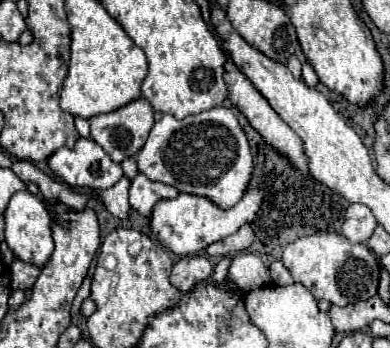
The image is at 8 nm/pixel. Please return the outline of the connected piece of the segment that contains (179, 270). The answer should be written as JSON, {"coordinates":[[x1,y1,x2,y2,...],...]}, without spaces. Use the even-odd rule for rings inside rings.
{"coordinates":[[186,256,180,262,174,264,172,274,170,274,170,282,182,292,186,294,198,280,206,280,212,274,212,264,208,258,204,256]]}

